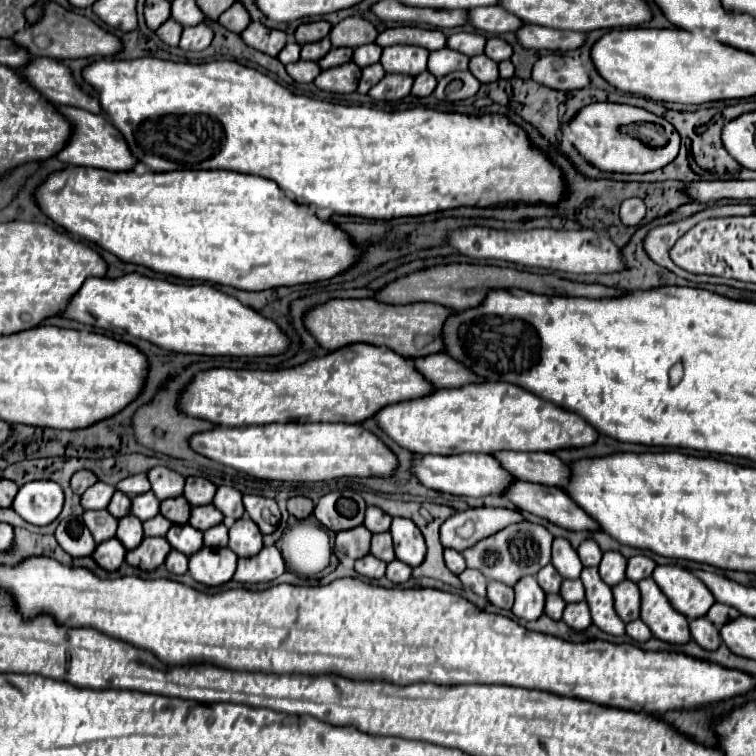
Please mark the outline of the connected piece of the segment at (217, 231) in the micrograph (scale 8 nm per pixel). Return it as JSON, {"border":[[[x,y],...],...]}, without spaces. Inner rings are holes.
{"border":[[[66,167],[62,171],[50,173],[44,179],[44,183],[36,187],[34,199],[36,199],[36,205],[40,207],[40,211],[46,217],[50,217],[56,225],[64,227],[68,233],[72,233],[72,235],[76,235],[84,241],[92,241],[92,243],[100,245],[102,249],[114,253],[116,257],[120,257],[126,263],[144,265],[144,267],[150,267],[156,273],[164,273],[164,275],[174,275],[174,277],[182,277],[182,279],[210,281],[210,283],[230,285],[230,287],[246,289],[246,291],[262,291],[262,289],[272,289],[272,287],[280,287],[280,285],[298,285],[298,283],[314,283],[314,281],[320,281],[320,279],[330,279],[330,277],[342,273],[360,255],[360,251],[354,249],[348,235],[340,227],[336,227],[334,223],[322,221],[320,217],[316,217],[310,211],[310,207],[296,205],[292,199],[288,199],[278,189],[278,185],[274,185],[274,181],[262,179],[262,177],[256,177],[256,175],[242,175],[242,173],[238,175],[234,171],[166,171],[166,173],[142,173],[142,175],[138,175],[136,171],[118,171],[116,173],[116,171],[94,169],[94,167]]]}

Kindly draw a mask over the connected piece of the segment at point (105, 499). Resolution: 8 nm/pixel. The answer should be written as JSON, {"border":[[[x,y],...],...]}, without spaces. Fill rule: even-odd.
{"border":[[[102,481],[94,483],[90,489],[84,491],[82,495],[82,507],[84,509],[106,509],[112,495],[114,495],[114,487],[112,485],[106,485]]]}

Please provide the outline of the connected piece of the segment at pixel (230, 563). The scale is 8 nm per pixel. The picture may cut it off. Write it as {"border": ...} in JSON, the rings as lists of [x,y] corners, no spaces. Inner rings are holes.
{"border":[[[202,547],[198,553],[190,557],[188,571],[190,575],[204,585],[222,585],[232,579],[236,571],[236,553],[228,547],[210,549]]]}

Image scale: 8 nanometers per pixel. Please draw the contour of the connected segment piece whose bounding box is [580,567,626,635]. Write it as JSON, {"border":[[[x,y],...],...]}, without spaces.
{"border":[[[586,567],[580,575],[586,589],[586,603],[592,613],[592,623],[598,625],[604,633],[624,635],[624,621],[614,611],[612,589],[600,579],[598,567]]]}

